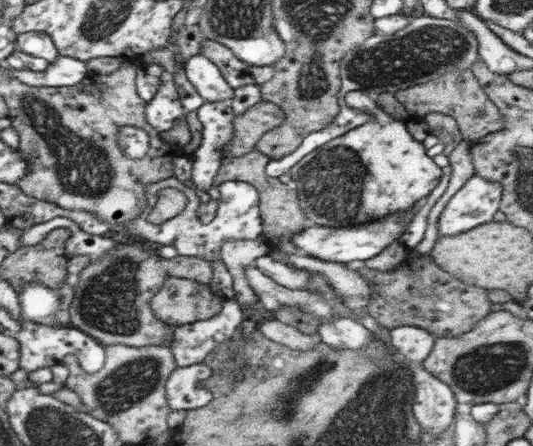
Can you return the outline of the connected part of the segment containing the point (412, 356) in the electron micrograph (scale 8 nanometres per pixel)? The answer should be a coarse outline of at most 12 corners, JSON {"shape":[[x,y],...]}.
{"shape":[[415,326],[391,329],[390,342],[409,362],[421,364],[437,337]]}

